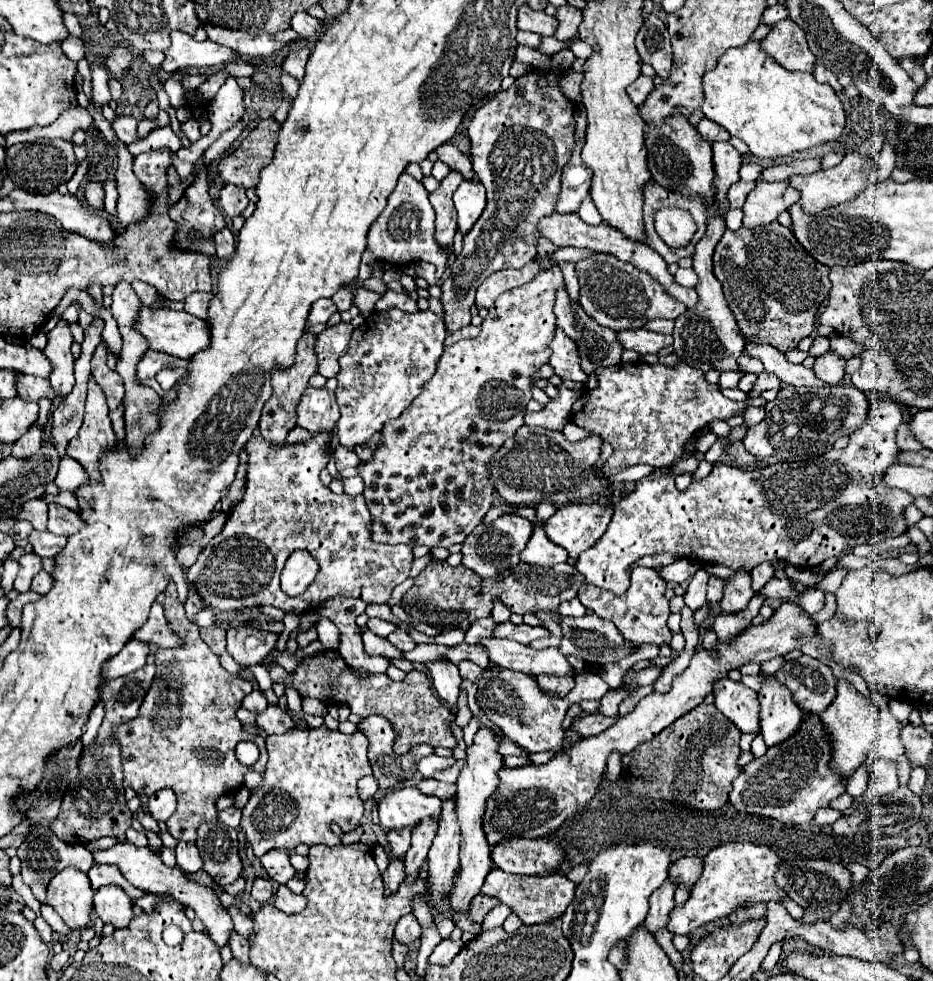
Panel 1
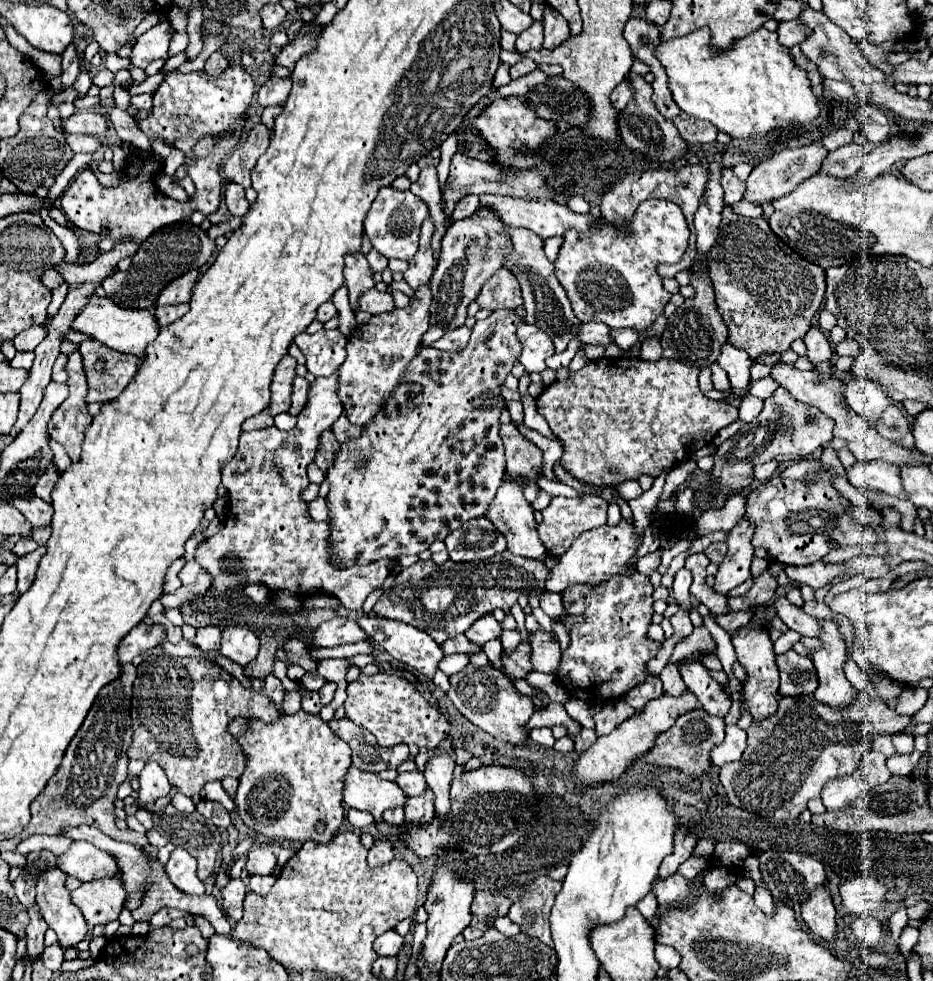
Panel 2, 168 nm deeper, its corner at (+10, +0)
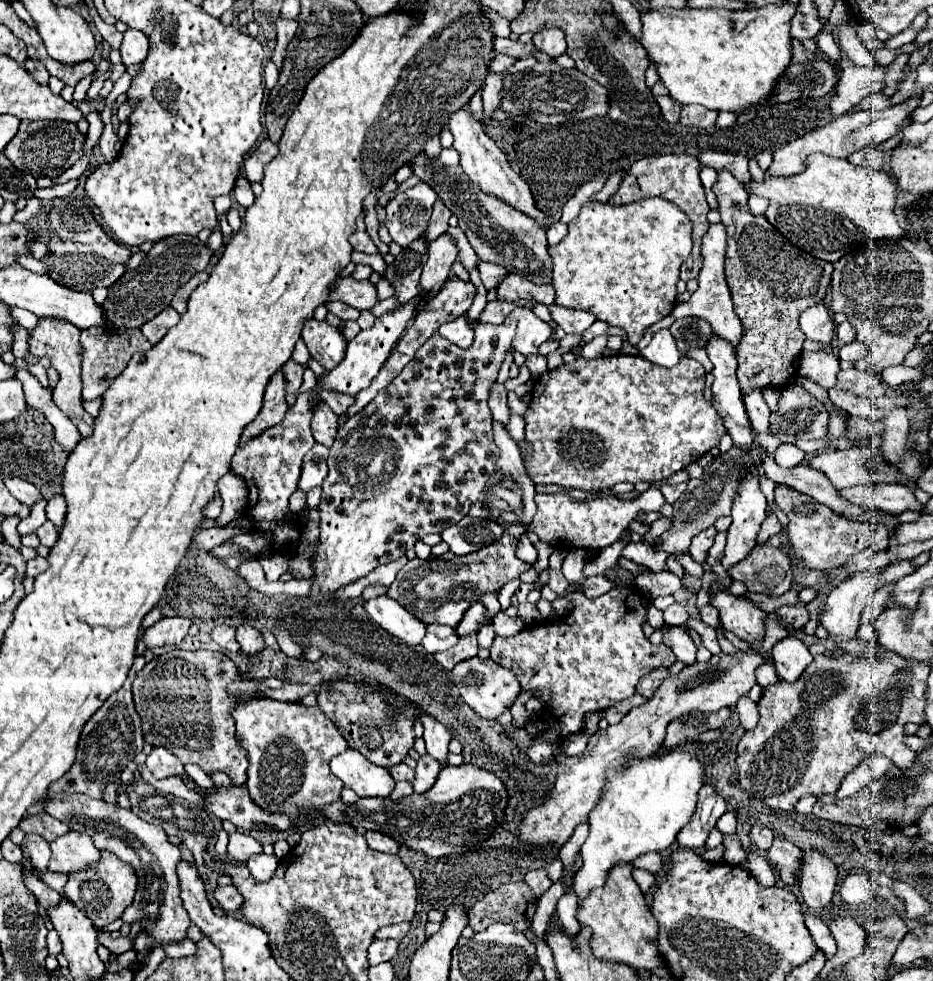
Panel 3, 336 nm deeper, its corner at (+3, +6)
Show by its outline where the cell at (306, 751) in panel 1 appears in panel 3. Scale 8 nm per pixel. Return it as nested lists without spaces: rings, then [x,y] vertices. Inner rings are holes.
[[[252,698],[252,700],[240,700],[232,710],[232,718],[236,722],[236,738],[250,756],[246,786],[252,794],[252,800],[258,806],[264,806],[264,810],[276,810],[278,814],[288,814],[290,818],[294,818],[300,806],[320,808],[324,804],[340,800],[342,782],[330,772],[328,762],[332,756],[348,748],[348,744],[336,730],[334,722],[326,718],[318,706],[306,708],[306,706],[292,704],[292,702]]]

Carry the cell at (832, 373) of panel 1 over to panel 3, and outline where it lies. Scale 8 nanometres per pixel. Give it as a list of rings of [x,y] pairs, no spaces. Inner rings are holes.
[[[818,302],[818,304],[810,306],[810,308],[806,308],[800,314],[798,322],[800,322],[800,330],[806,334],[808,340],[828,344],[832,340],[832,336],[834,336],[836,324],[832,322],[824,302]]]

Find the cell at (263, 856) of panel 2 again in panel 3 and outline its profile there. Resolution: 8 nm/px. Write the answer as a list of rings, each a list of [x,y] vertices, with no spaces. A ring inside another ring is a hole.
[[[232,832],[230,834],[230,842],[228,842],[228,854],[236,860],[236,862],[246,862],[248,856],[252,854],[260,854],[262,852],[262,844],[252,838],[250,834],[244,832]]]

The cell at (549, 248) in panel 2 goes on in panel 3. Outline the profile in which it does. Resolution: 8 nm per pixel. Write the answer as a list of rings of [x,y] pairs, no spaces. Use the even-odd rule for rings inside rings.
[[[554,222],[548,230],[546,230],[546,238],[548,238],[548,244],[556,244],[558,240],[562,240],[568,232],[568,226],[562,224],[562,222]]]

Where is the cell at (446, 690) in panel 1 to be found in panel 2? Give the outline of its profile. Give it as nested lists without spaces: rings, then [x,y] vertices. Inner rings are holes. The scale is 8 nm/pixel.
[[[361,616],[357,620],[357,624],[371,636],[371,640],[375,644],[379,644],[383,650],[387,650],[395,660],[419,670],[427,678],[433,678],[435,672],[439,670],[443,650],[427,632],[421,632],[409,624],[397,624],[395,620],[377,620],[377,618],[369,618],[369,616]]]

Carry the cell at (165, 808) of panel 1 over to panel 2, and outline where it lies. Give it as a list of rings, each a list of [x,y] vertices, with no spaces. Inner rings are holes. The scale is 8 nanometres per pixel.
[[[153,762],[141,770],[139,784],[141,784],[141,788],[139,788],[137,804],[153,804],[157,798],[167,796],[171,790],[165,772],[161,772],[161,768]]]

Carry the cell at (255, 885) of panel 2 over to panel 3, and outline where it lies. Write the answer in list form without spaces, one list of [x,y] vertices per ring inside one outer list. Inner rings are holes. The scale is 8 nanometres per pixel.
[[[254,854],[248,858],[246,866],[256,880],[266,882],[268,878],[272,878],[274,870],[278,868],[278,858],[274,854],[270,854],[270,856],[268,854]]]

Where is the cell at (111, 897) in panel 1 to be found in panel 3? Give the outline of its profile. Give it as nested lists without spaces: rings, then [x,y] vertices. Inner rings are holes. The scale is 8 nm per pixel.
[[[102,850],[100,860],[84,870],[68,874],[68,882],[64,886],[64,896],[80,908],[96,928],[106,926],[108,922],[114,922],[122,916],[122,912],[132,904],[134,892],[136,892],[136,872],[130,864],[116,858],[116,854]]]

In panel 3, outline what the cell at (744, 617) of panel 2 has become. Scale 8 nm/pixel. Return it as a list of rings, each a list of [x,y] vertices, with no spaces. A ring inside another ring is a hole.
[[[702,606],[702,608],[698,608],[698,616],[700,616],[700,620],[702,620],[704,624],[708,624],[708,626],[712,626],[712,628],[720,626],[718,610],[712,608],[712,606]]]

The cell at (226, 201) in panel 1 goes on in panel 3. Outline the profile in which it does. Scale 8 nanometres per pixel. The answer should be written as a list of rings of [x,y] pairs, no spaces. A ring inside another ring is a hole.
[[[238,176],[236,178],[236,184],[234,184],[234,198],[238,200],[240,206],[248,208],[254,204],[254,192],[250,188],[250,182],[244,178],[244,176]]]

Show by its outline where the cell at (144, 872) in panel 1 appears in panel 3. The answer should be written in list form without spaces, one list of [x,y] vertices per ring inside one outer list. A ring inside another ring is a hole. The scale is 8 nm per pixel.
[[[66,832],[64,836],[50,842],[52,858],[48,862],[50,872],[72,872],[80,870],[96,858],[100,858],[100,850],[92,846],[92,840],[86,834]]]

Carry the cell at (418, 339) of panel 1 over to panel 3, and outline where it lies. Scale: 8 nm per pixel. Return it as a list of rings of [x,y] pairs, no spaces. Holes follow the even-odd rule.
[[[444,232],[436,240],[432,240],[428,244],[428,260],[422,268],[420,290],[424,290],[424,286],[442,286],[450,274],[456,256],[458,256],[458,246],[450,234]]]

